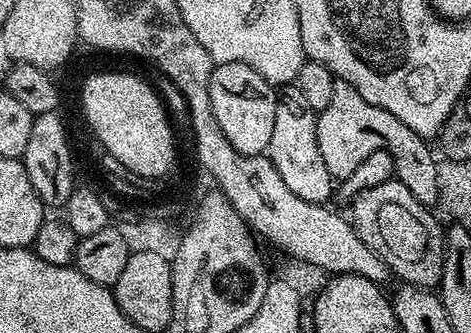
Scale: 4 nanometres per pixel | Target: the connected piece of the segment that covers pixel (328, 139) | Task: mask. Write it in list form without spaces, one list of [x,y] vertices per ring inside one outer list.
[[[340,80],[335,84],[333,99],[317,116],[317,139],[319,153],[323,156],[323,164],[327,164],[327,172],[335,180],[349,178],[371,152],[385,150],[393,161],[393,172],[396,181],[402,182],[419,200],[419,204],[430,208],[438,205],[438,177],[436,175],[437,158],[426,139],[421,138],[403,120],[391,116],[383,108],[375,108],[375,104],[367,104],[351,84]]]

